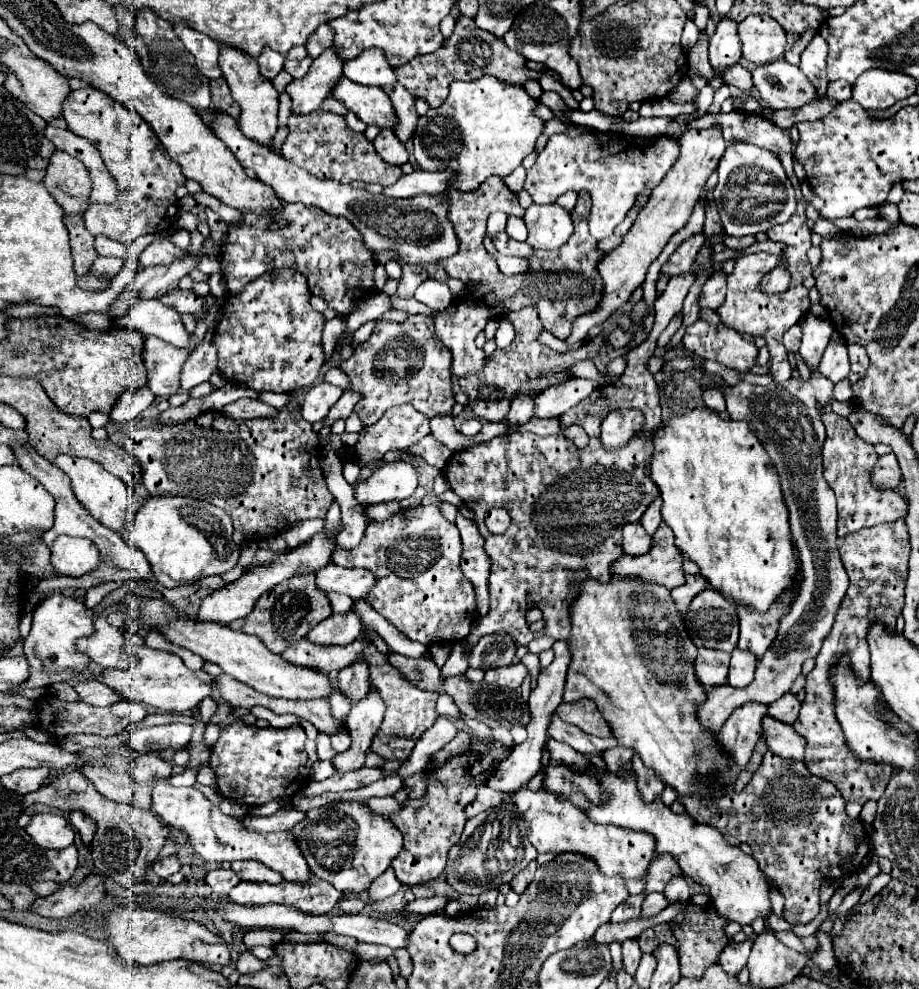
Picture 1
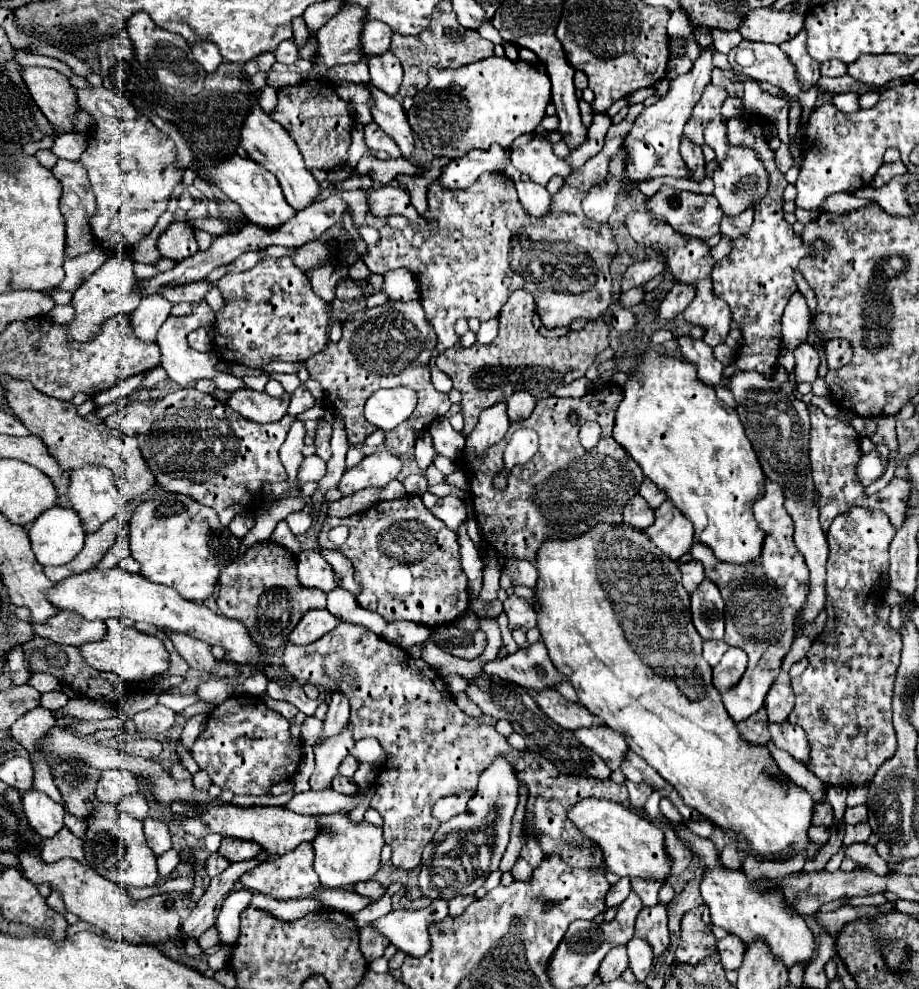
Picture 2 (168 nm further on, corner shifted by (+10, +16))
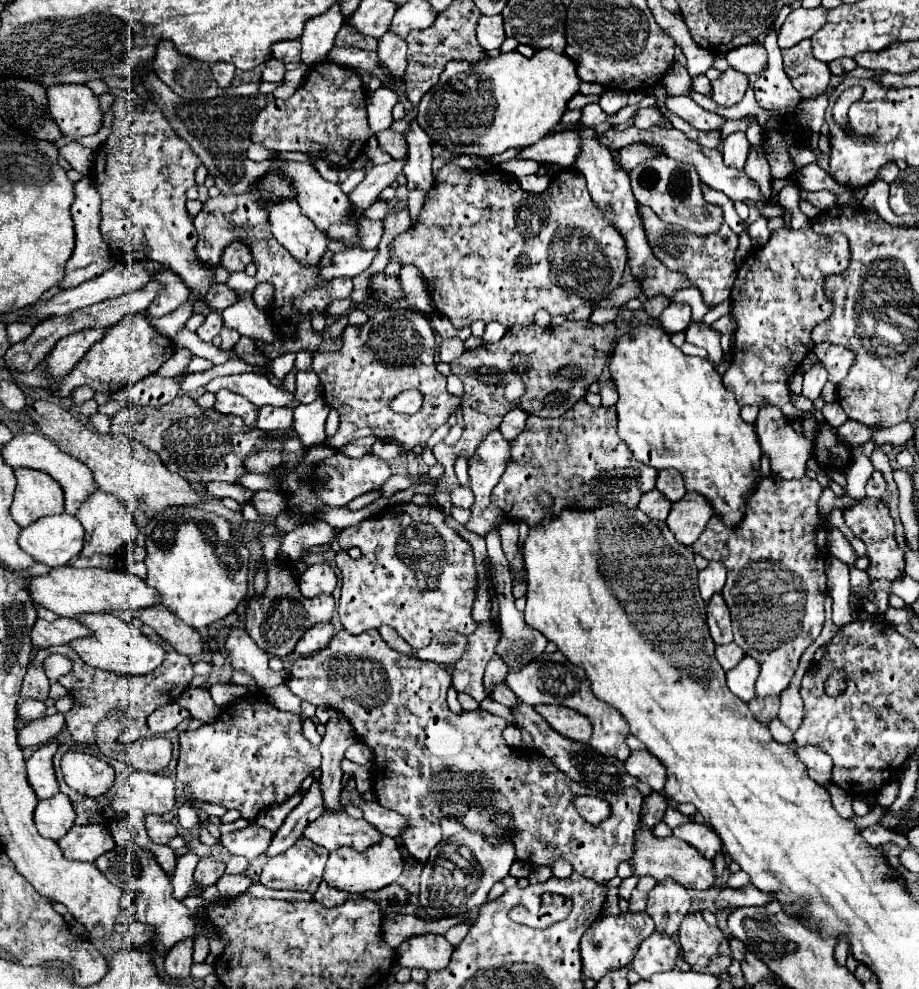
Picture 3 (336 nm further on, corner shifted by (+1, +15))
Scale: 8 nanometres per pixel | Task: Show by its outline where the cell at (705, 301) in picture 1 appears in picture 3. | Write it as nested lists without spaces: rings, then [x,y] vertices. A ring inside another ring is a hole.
[[[671,303],[659,321],[667,333],[681,333],[691,323],[691,307],[687,303]]]

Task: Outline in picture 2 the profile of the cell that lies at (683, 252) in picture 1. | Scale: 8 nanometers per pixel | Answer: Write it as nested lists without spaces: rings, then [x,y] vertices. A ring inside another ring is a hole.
[[[646,258],[646,260],[640,260],[640,262],[632,264],[624,272],[622,290],[630,290],[634,286],[646,284],[650,278],[654,278],[656,274],[660,274],[664,270],[666,270],[666,260],[664,258]]]

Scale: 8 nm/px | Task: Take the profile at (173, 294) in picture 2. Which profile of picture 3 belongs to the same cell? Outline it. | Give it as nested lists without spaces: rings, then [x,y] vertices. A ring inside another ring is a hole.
[[[217,285],[207,293],[207,305],[211,305],[215,311],[223,311],[225,307],[239,301],[239,293],[235,289],[229,289],[227,285]]]

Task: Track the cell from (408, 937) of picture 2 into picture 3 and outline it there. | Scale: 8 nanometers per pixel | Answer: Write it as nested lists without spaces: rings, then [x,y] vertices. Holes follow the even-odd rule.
[[[421,935],[403,941],[397,947],[401,967],[419,967],[425,971],[443,971],[451,961],[453,945],[439,935]]]

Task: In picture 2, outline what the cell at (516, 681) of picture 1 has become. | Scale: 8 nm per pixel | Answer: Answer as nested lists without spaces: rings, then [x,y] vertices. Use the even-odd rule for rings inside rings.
[[[542,640],[536,644],[528,644],[514,654],[508,654],[506,658],[490,660],[482,664],[482,670],[488,676],[498,676],[504,682],[520,684],[530,694],[548,690],[554,684],[566,680],[550,662]]]

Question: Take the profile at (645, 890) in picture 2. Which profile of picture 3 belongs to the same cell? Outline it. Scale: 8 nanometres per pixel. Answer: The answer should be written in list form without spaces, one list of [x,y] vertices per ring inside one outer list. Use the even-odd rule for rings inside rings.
[[[635,889],[629,897],[629,911],[631,913],[639,913],[639,911],[645,911],[645,901],[647,901],[647,893]]]

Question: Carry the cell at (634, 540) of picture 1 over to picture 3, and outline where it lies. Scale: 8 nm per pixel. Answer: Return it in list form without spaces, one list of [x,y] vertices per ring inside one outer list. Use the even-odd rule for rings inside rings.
[[[651,489],[641,497],[639,509],[643,509],[643,513],[647,513],[647,517],[651,517],[651,519],[665,521],[669,515],[669,509],[671,509],[671,501],[661,491]]]

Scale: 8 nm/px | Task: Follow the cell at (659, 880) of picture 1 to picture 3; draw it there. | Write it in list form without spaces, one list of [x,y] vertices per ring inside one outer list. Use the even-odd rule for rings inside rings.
[[[689,821],[689,823],[673,829],[673,835],[687,841],[695,849],[699,849],[699,853],[703,853],[703,857],[707,857],[707,859],[713,859],[723,849],[721,837],[711,827],[695,823],[695,821]]]

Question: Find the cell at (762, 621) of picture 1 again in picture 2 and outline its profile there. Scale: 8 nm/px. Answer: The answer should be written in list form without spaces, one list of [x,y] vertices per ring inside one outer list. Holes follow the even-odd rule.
[[[768,480],[764,498],[758,500],[758,504],[754,504],[752,508],[758,526],[766,532],[762,556],[754,564],[722,564],[704,544],[694,542],[692,546],[692,558],[704,564],[706,576],[722,592],[726,604],[724,642],[738,646],[748,654],[748,668],[744,676],[734,688],[722,694],[724,708],[734,724],[746,720],[764,706],[766,692],[780,674],[780,660],[790,650],[790,644],[798,634],[794,628],[794,612],[798,612],[798,608],[802,606],[802,596],[806,596],[808,568],[804,564],[804,556],[794,546],[794,524],[782,502],[782,490],[778,488],[778,484]]]

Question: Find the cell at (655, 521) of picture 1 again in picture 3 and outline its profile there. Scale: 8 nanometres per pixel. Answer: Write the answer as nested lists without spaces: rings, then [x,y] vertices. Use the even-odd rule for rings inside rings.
[[[665,469],[659,471],[657,477],[657,489],[669,497],[669,501],[679,501],[685,495],[685,485],[683,485],[683,477],[679,471],[675,469]]]

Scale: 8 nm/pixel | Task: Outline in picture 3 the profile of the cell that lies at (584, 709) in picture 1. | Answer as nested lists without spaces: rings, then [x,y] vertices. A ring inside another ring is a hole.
[[[537,705],[535,711],[559,735],[563,735],[563,737],[567,737],[571,741],[579,741],[579,743],[587,743],[589,741],[591,723],[581,713],[573,713],[573,709],[567,709],[567,707],[561,707],[561,705],[559,707],[557,705]]]

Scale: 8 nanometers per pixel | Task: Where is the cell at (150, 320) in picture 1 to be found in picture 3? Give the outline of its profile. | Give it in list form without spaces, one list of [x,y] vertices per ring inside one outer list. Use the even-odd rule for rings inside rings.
[[[241,373],[241,375],[229,375],[229,377],[217,377],[205,385],[207,392],[217,393],[219,389],[227,387],[233,393],[239,393],[243,397],[247,397],[253,405],[257,407],[265,407],[265,405],[273,405],[273,407],[287,407],[287,409],[295,409],[297,405],[301,405],[293,393],[289,393],[287,389],[269,383],[267,377],[259,375],[259,373]]]

